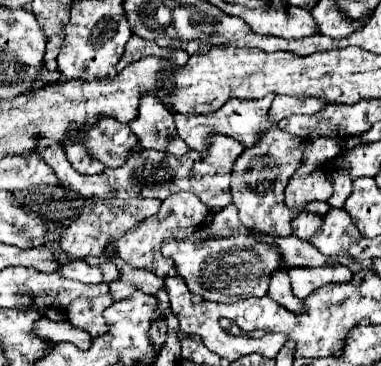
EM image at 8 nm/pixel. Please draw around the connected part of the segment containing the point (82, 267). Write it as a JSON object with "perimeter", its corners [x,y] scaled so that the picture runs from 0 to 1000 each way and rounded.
{"perimeter":[[[194,710],[194,716],[178,716],[178,721],[157,721],[147,743],[163,749],[168,760],[178,760],[178,765],[205,765],[205,770],[220,770],[220,776],[268,770],[268,743],[236,732],[220,710]]]}

